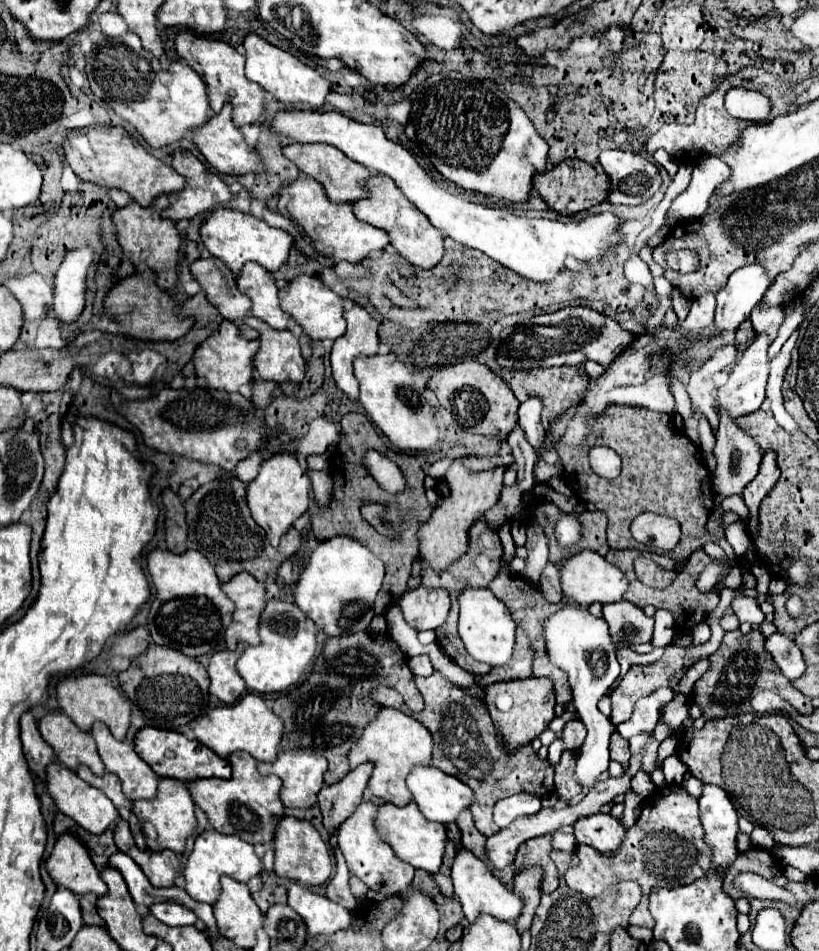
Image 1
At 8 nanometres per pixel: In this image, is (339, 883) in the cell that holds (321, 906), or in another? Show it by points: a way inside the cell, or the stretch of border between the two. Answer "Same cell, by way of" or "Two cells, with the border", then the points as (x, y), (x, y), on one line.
Two cells, with the border (323, 891), (325, 895), (328, 898), (330, 898), (330, 900), (338, 902), (338, 904), (342, 904), (342, 906), (345, 906), (350, 910), (355, 910)

